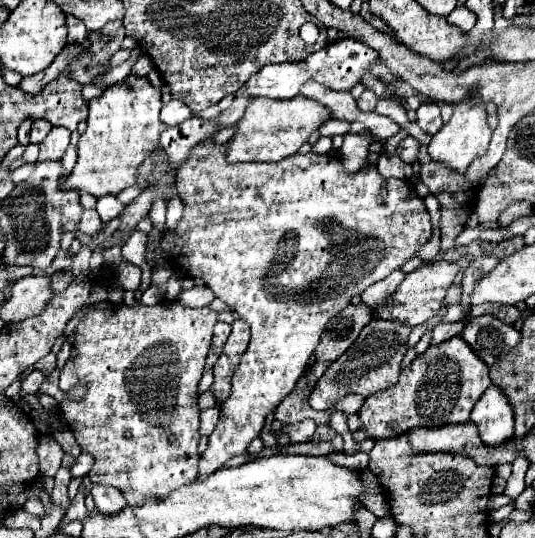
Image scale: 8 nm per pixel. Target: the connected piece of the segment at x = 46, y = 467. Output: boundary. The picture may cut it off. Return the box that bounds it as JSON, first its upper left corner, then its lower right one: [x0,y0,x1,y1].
[37,436,63,476]

